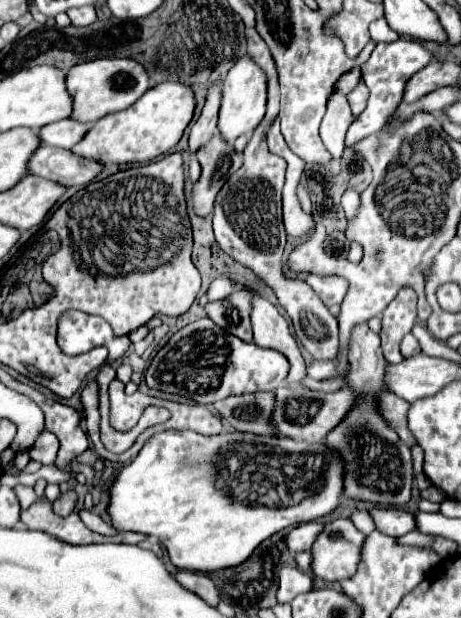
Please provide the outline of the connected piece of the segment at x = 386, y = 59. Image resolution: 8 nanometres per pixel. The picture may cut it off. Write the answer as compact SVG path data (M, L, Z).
M401 37L395 43L377 43L369 61L361 67L363 81L369 87L371 97L369 97L369 103L367 103L365 111L349 127L347 137L345 137L345 147L351 147L357 141L361 141L363 137L369 137L369 135L377 133L385 125L385 121L395 113L395 109L399 107L399 103L403 99L403 89L405 89L407 79L413 73L417 73L419 69L423 69L425 65L427 65L427 49L417 41Z

